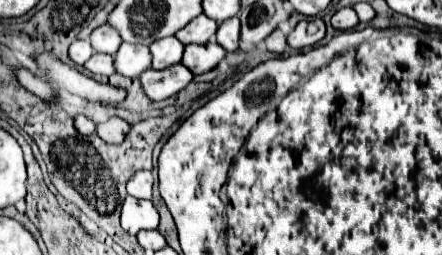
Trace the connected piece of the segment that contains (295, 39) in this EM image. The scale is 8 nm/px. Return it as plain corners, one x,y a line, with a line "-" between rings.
305,19
299,21
297,27
287,35
287,45
293,49
305,49
313,47
325,37
325,23
323,19

